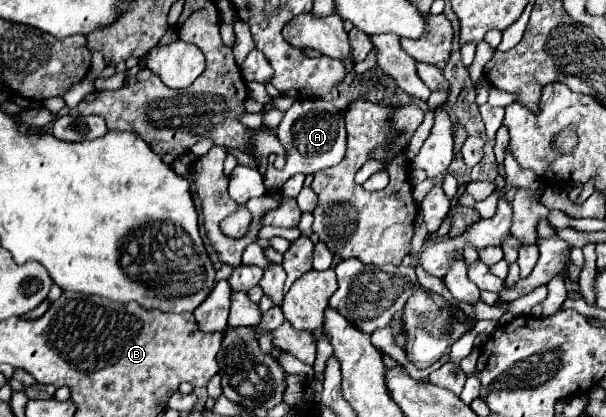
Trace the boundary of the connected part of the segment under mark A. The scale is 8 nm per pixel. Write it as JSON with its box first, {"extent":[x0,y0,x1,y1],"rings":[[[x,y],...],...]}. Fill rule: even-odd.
{"extent":[264,98,346,191],"rings":[[[324,98],[296,100],[288,108],[288,112],[284,114],[284,118],[278,126],[278,140],[282,142],[284,148],[286,148],[286,140],[292,140],[292,142],[288,144],[284,170],[276,170],[276,168],[266,170],[264,186],[268,188],[268,191],[280,191],[282,184],[294,174],[314,174],[324,168],[330,168],[342,160],[342,156],[346,154],[344,114],[342,114],[342,110],[334,108],[334,104]]]}

